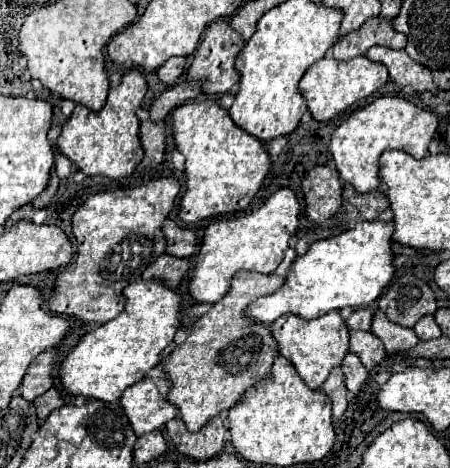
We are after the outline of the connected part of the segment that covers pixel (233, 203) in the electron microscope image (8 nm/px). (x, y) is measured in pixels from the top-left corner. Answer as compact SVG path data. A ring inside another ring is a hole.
M196 99L180 105L172 121L176 147L186 157L186 193L180 203L182 221L194 223L218 213L246 209L270 173L272 159L266 151L266 143L238 129L228 109L214 99L204 99L200 103Z

